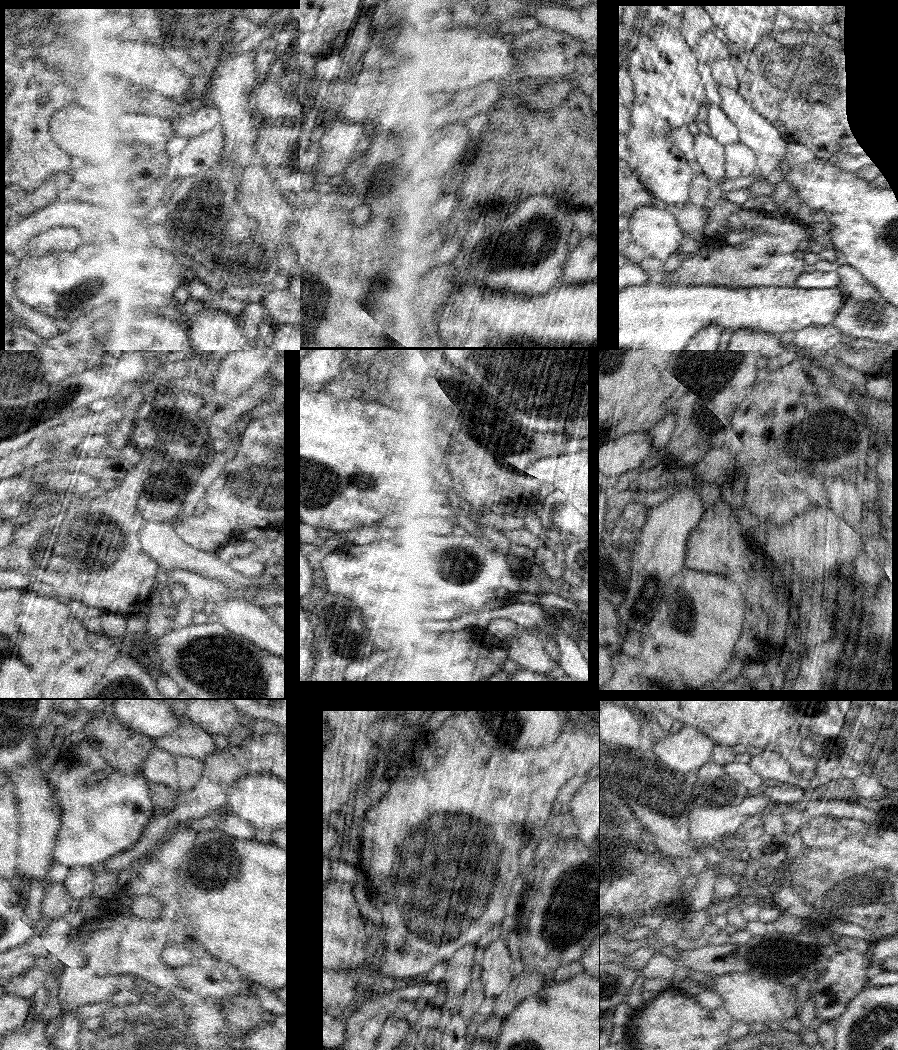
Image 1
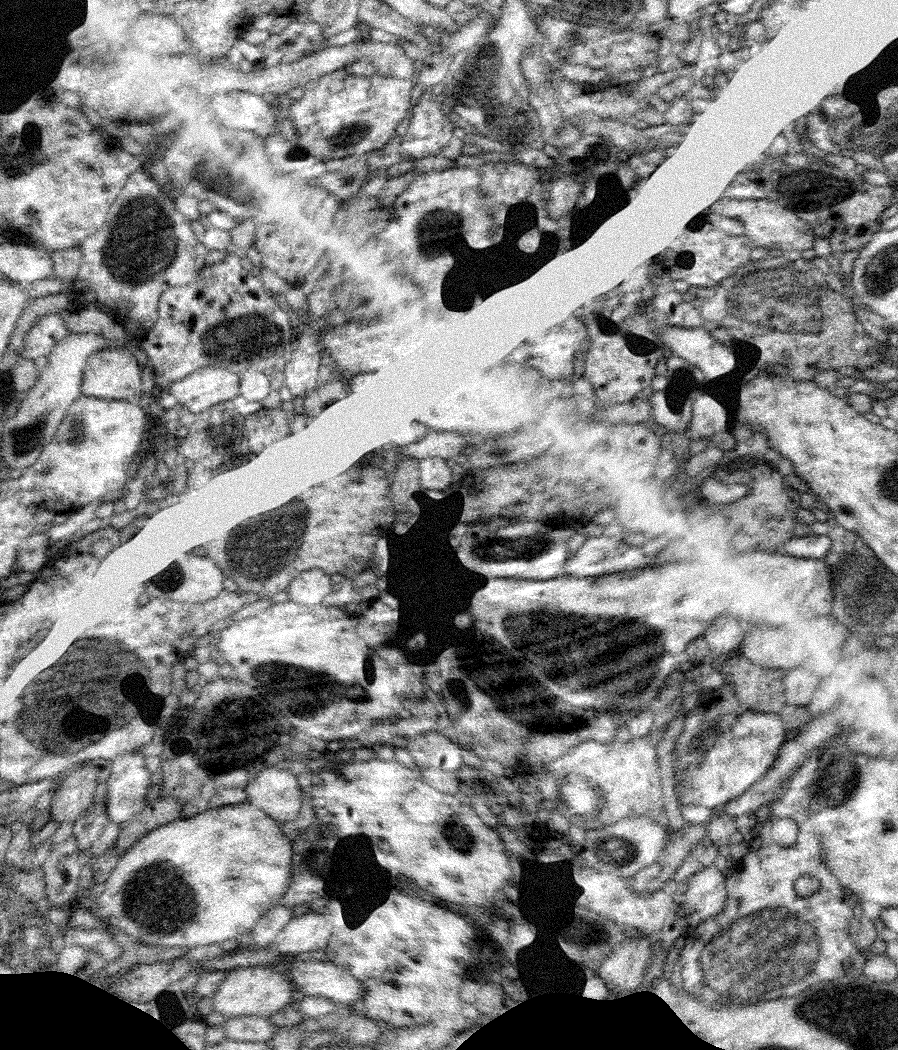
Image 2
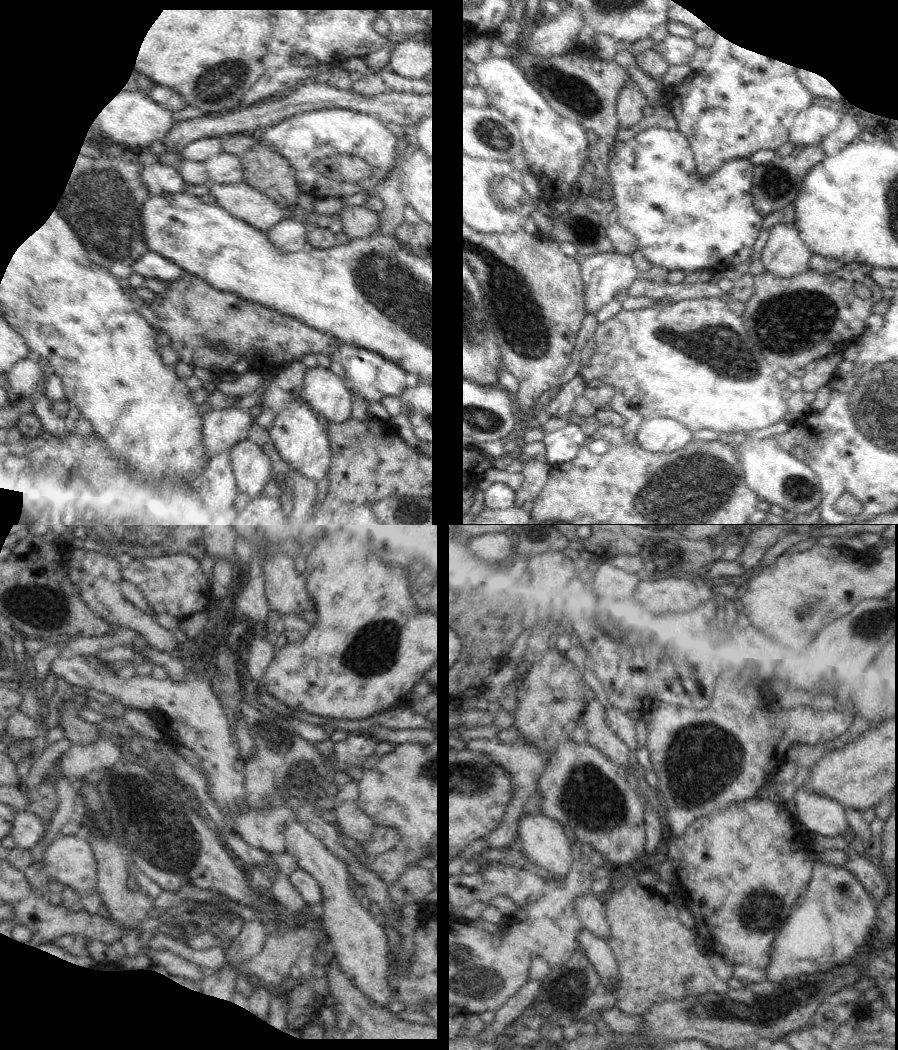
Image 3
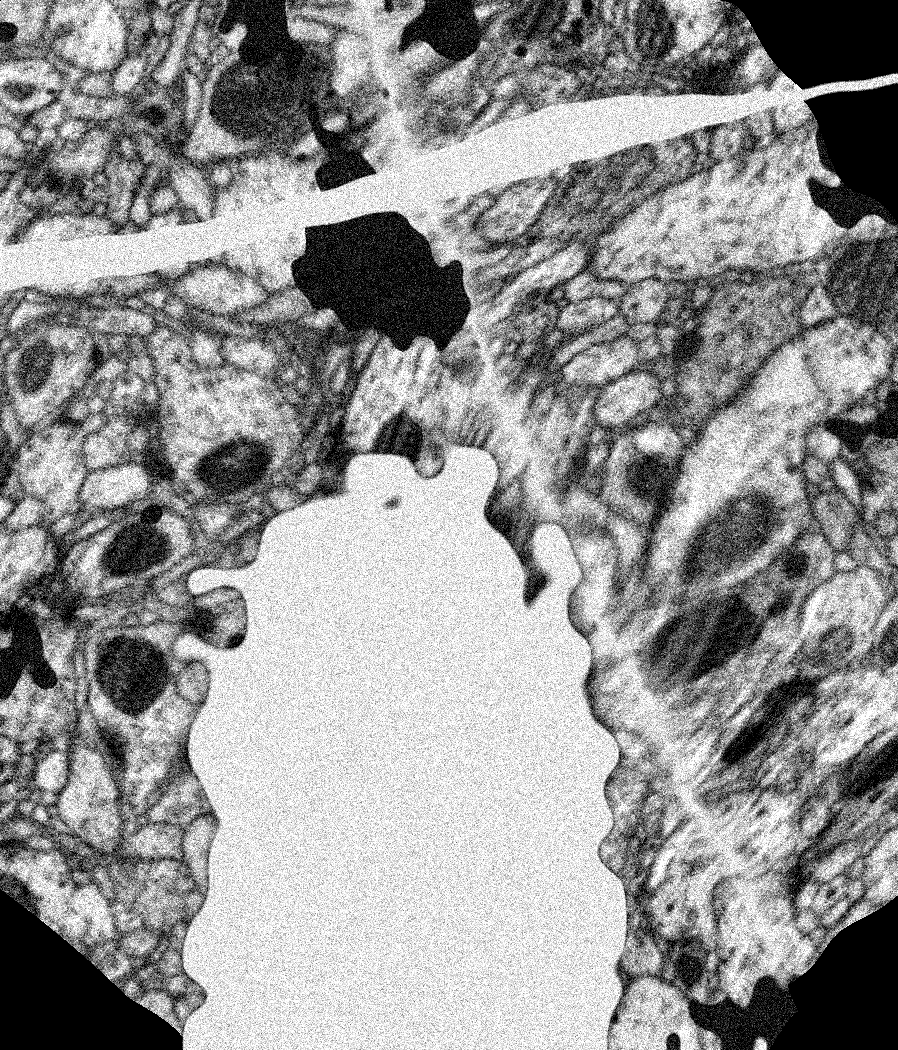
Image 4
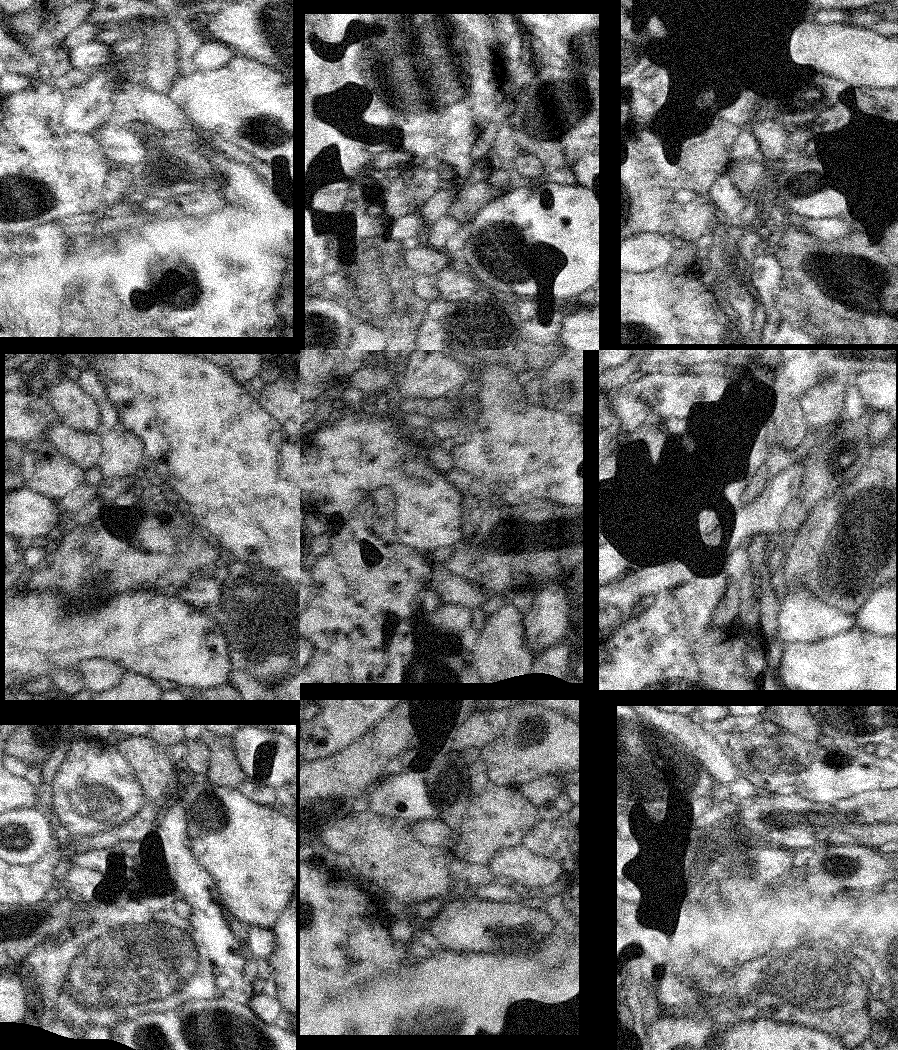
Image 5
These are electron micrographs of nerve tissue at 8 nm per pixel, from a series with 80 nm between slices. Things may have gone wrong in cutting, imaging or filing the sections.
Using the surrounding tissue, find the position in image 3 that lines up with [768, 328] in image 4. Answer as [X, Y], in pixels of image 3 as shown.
[210, 302]

